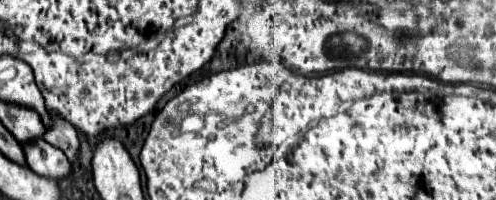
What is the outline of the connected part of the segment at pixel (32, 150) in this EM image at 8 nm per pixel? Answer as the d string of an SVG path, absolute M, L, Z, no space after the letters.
M43 139L25 143L23 149L25 149L29 167L33 167L33 171L37 171L37 175L45 175L47 179L53 179L53 181L61 181L61 179L69 177L71 163L61 149L49 145Z

